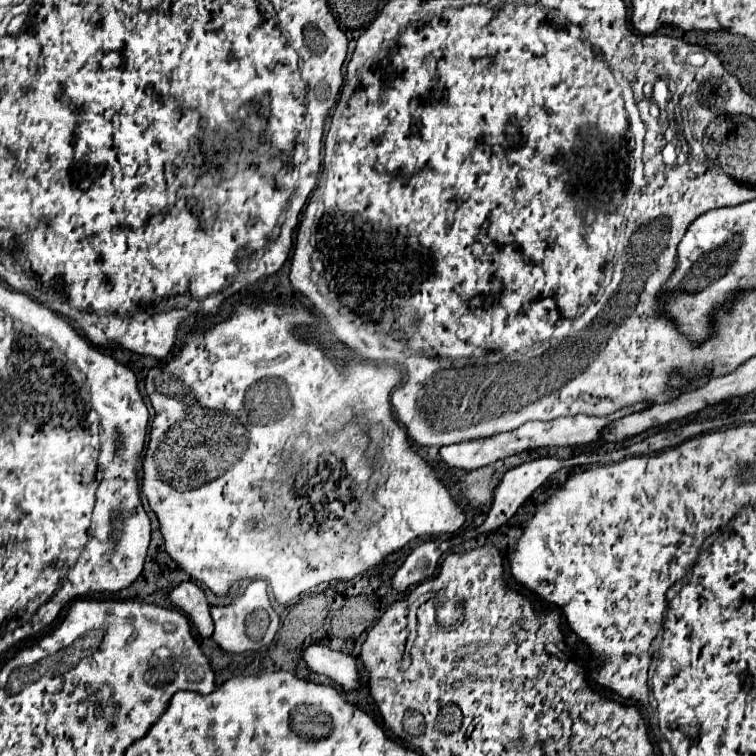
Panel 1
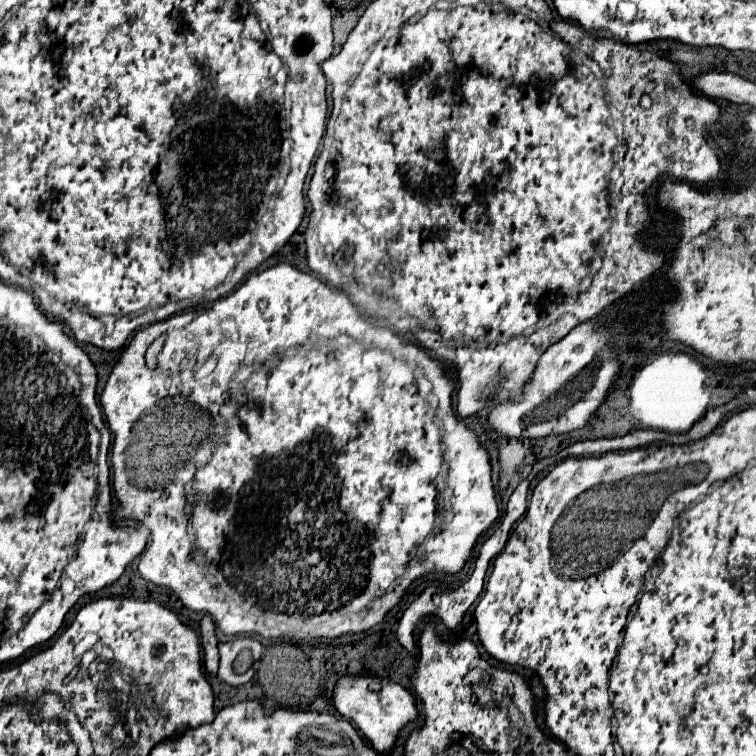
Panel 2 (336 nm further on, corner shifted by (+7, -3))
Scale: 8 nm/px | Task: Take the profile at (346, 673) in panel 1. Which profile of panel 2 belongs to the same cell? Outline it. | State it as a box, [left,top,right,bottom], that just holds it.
[333,674,417,752]

